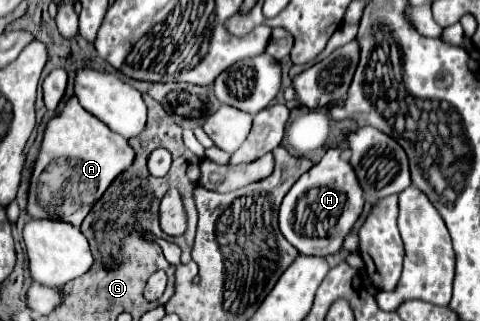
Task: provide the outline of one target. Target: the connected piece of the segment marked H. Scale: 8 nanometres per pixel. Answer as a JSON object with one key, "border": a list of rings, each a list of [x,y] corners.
{"border":[[[329,149],[319,163],[303,173],[285,195],[279,209],[279,229],[301,255],[333,255],[363,211],[363,191],[353,167],[341,159],[341,149]]]}

